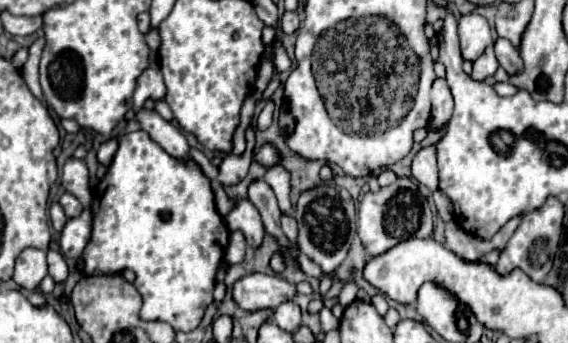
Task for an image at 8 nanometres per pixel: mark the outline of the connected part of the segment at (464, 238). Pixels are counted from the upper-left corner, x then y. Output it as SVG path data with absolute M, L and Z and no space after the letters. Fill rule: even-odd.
M516 216L514 220L510 220L494 238L490 240L480 240L474 238L472 234L466 234L464 230L460 230L454 222L446 224L446 242L444 246L448 250L452 250L456 256L460 256L466 262L478 262L482 260L490 250L502 250L506 246L506 242L510 240L510 236L514 234L514 230L518 228L522 216Z

